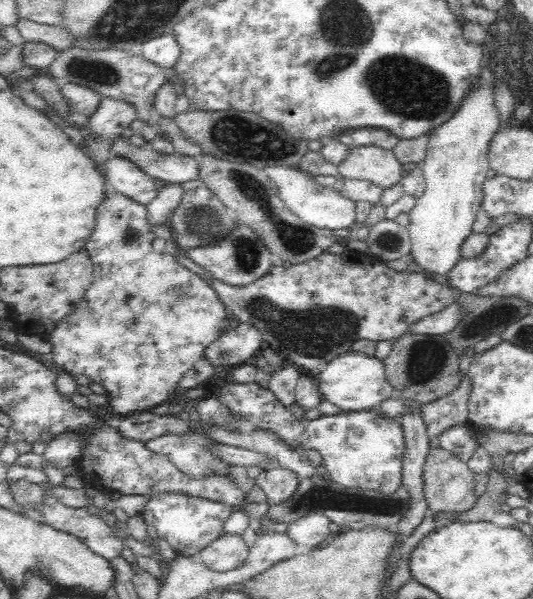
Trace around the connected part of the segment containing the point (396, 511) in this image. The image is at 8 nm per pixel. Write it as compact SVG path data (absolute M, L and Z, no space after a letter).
M313 474L313 476L300 479L296 493L288 503L282 505L271 503L266 515L271 520L289 524L309 512L323 512L330 518L334 528L359 530L369 524L393 527L401 520L401 516L405 514L406 510L409 510L409 495L403 484L393 494L385 494L374 490L347 488L333 482L331 478L324 479L322 476Z

